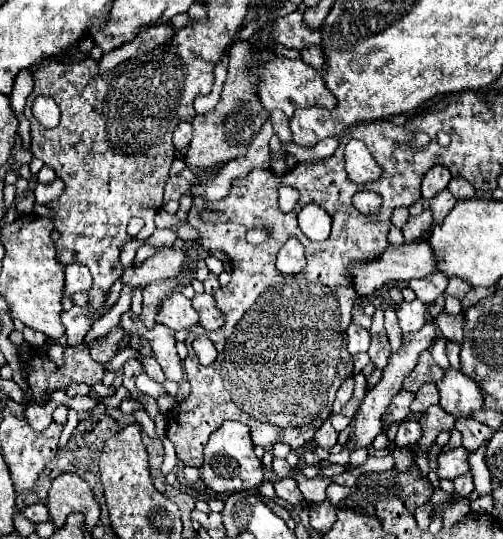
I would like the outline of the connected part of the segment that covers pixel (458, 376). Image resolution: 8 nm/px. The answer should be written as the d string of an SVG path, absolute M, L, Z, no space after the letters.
M447 368L443 380L437 382L441 394L441 408L457 418L469 418L471 412L483 408L483 396L479 386L461 370Z

